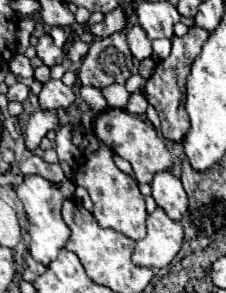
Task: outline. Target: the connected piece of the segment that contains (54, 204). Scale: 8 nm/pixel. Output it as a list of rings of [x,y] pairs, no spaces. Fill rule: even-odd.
[[[26,176],[24,182],[18,188],[18,198],[24,204],[24,210],[28,214],[28,234],[30,234],[30,256],[48,266],[52,260],[56,260],[58,252],[64,248],[68,236],[70,236],[70,228],[64,224],[60,208],[62,208],[62,200],[74,194],[74,184],[72,182],[62,182],[58,184],[58,188],[54,188],[48,180],[40,178],[40,176]]]

